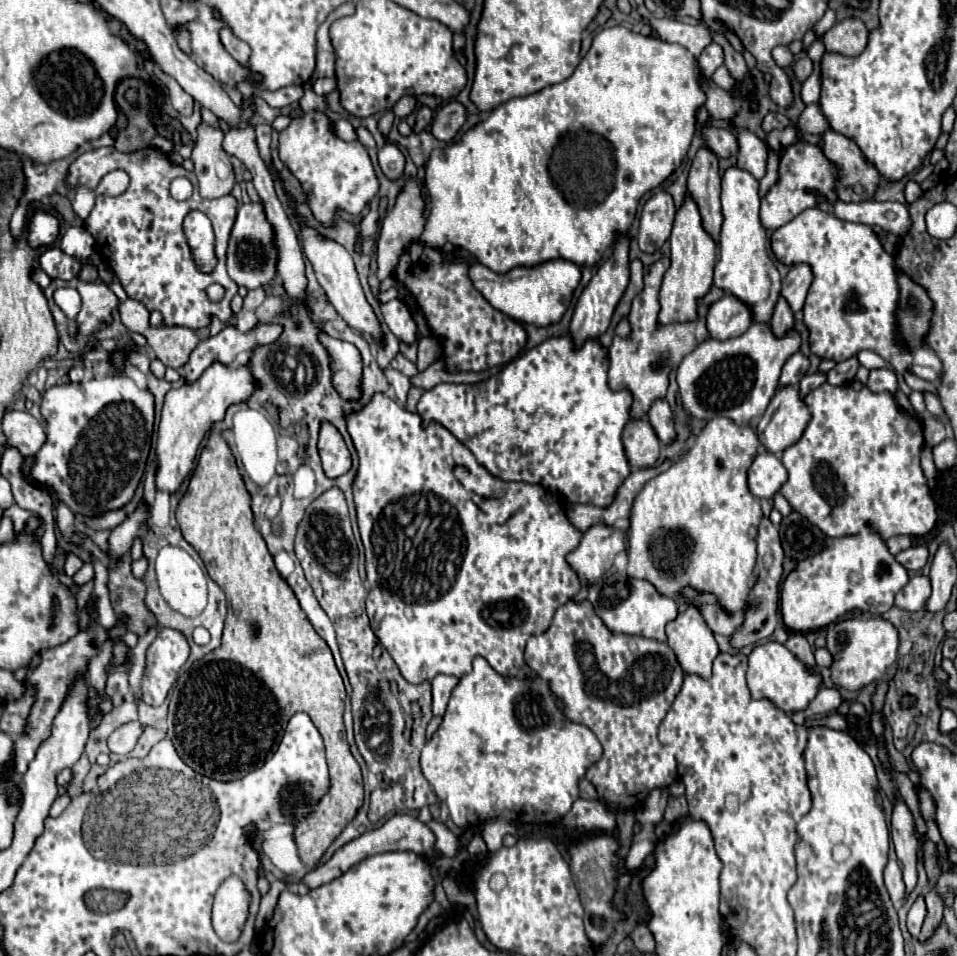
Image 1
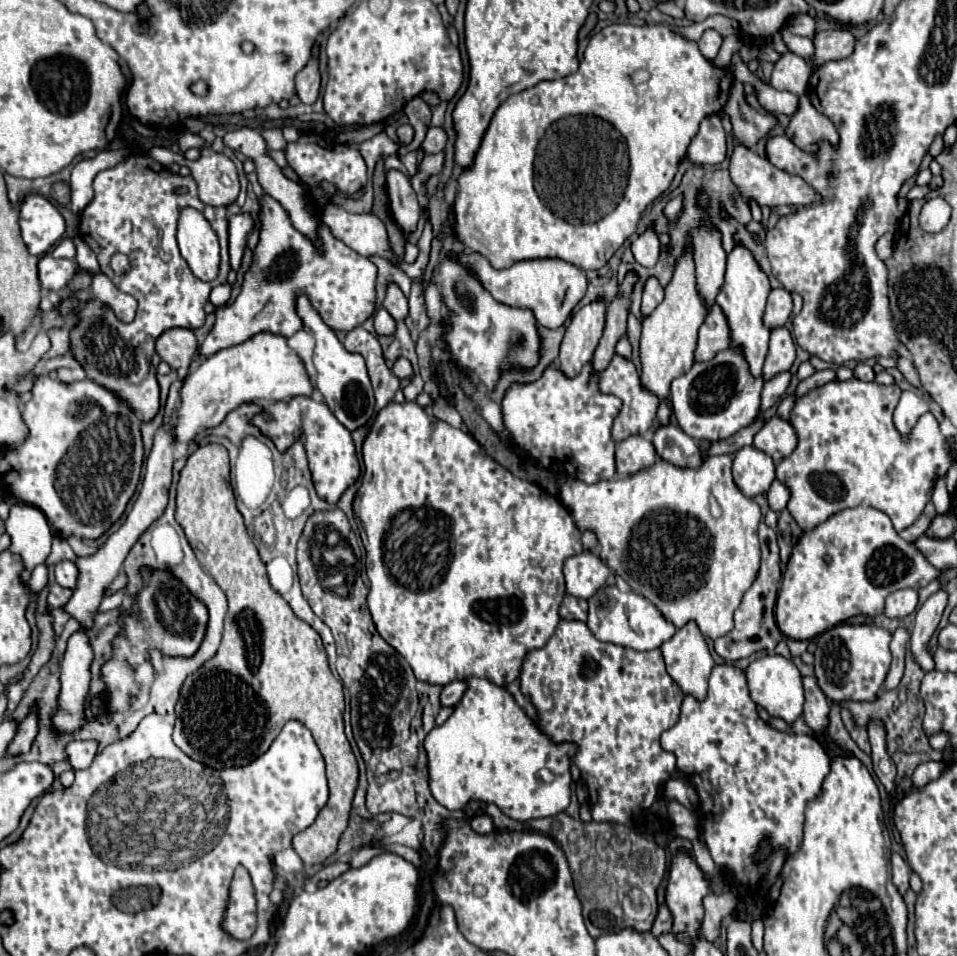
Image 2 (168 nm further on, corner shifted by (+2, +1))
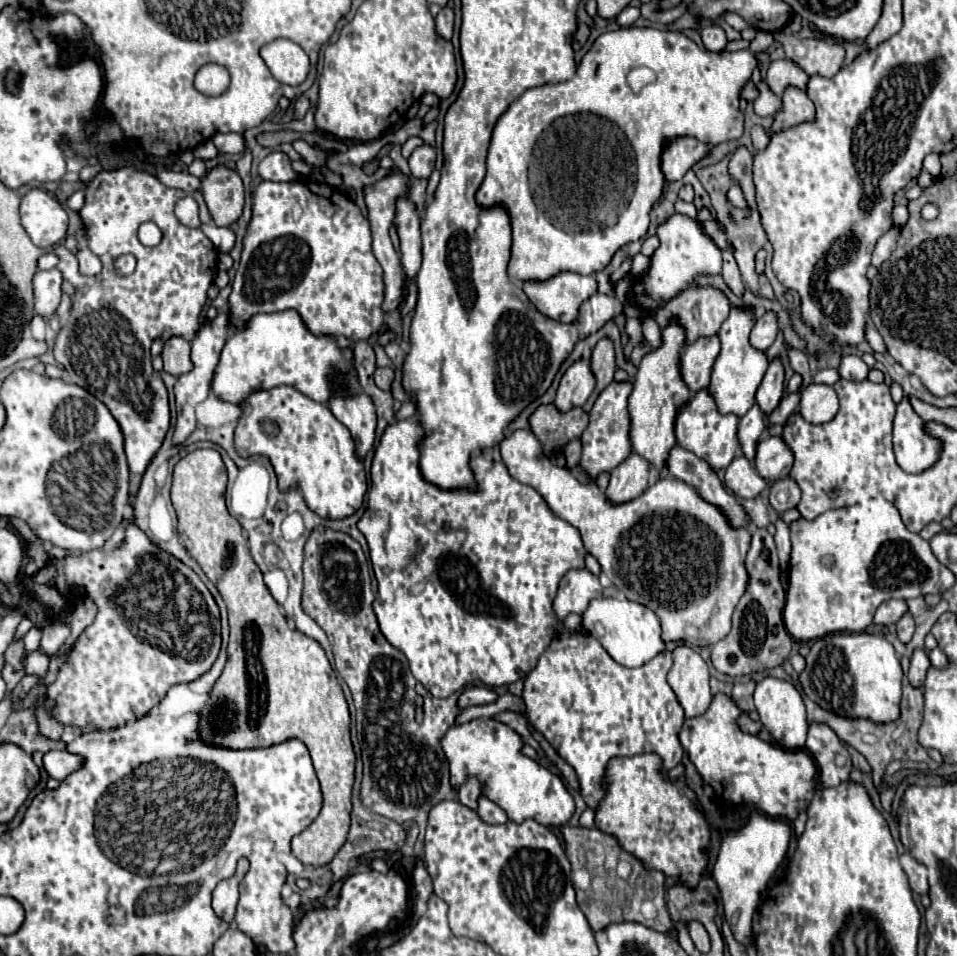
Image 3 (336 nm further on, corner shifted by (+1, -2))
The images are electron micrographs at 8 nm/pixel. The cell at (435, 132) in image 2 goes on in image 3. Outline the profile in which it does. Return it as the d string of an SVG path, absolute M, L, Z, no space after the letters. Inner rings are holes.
M423 144L423 146L415 148L411 158L409 158L409 166L411 166L413 176L429 178L429 174L435 168L435 148L429 146L429 144Z

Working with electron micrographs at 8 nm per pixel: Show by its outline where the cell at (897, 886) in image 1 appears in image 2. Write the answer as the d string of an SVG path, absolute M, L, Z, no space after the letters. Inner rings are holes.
M892 853L892 875L894 875L894 885L904 895L910 887L910 867L898 853Z

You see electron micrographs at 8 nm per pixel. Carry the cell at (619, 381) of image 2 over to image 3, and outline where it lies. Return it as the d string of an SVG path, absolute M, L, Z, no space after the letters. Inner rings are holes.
M611 382L595 400L591 412L589 412L589 426L583 432L581 438L581 468L589 474L589 478L595 478L603 470L613 470L617 464L621 464L631 454L631 416L627 412L627 398L633 390L633 382Z

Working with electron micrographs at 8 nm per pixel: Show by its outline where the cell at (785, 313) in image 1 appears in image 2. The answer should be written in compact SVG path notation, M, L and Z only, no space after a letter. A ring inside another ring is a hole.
M784 327L774 329L772 337L770 337L770 351L768 351L768 357L764 363L764 373L762 373L764 381L772 379L774 375L778 375L782 371L788 371L792 367L794 359L796 359L796 349L794 349L790 331Z

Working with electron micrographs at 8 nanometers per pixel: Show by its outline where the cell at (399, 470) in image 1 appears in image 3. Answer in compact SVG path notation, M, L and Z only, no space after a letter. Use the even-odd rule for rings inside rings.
M397 420L397 422L393 422L385 428L385 432L381 436L381 442L375 448L375 456L373 456L371 488L369 488L369 494L367 494L367 510L357 522L357 528L367 538L369 554L371 554L371 566L373 566L373 572L375 572L375 578L377 578L377 598L373 602L373 610L377 614L379 628L381 628L383 636L387 638L387 642L407 656L413 676L433 696L445 698L445 696L449 696L453 692L459 692L459 690L463 690L463 688L467 688L469 684L475 684L475 682L483 682L485 686L491 686L491 688L517 682L535 668L537 658L545 652L545 648L551 644L551 640L557 634L559 618L553 612L553 598L557 594L557 586L559 586L561 576L569 568L583 568L585 566L585 562L583 562L585 560L585 548L583 548L579 530L573 528L569 522L561 520L559 516L555 516L551 512L549 504L543 500L543 496L535 488L517 482L507 472L503 462L489 460L483 454L473 454L471 460L469 460L469 468L475 476L475 486L473 488L441 490L439 486L427 482L423 478L419 466L417 466L419 456L421 456L423 436L425 436L425 430L415 420ZM437 516L443 516L443 524L439 528L437 528Z

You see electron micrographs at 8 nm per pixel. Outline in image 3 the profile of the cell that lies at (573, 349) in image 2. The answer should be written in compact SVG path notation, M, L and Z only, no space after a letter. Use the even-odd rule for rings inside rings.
M579 358L563 374L559 382L555 406L563 412L573 406L583 406L593 390L595 390L595 376L591 372L591 364L589 360Z

